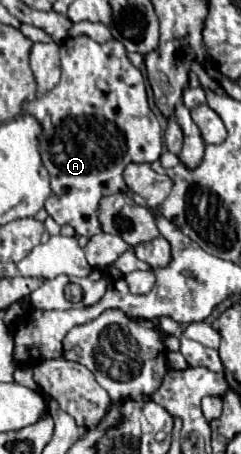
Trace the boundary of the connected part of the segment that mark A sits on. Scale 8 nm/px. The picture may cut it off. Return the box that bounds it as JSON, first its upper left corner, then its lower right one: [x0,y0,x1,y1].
[25,36,163,238]

